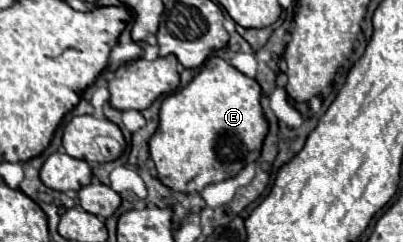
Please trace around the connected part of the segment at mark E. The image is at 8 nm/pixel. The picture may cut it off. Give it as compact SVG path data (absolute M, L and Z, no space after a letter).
M210 57L200 73L176 93L170 93L160 107L160 125L150 139L150 157L158 169L158 179L174 191L200 193L206 185L238 175L246 163L256 161L262 151L264 137L268 135L268 121L260 105L262 89L256 79L236 71L222 57Z

